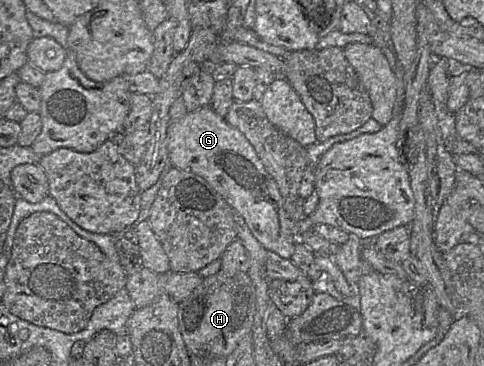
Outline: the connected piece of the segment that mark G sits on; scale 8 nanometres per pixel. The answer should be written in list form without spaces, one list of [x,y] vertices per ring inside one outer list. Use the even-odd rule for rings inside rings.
[[[211,105],[204,106],[170,120],[167,129],[167,151],[171,165],[202,177],[244,220],[250,232],[267,251],[291,260],[296,238],[284,208],[283,198],[275,180],[268,174],[253,146],[241,131],[218,115]]]

